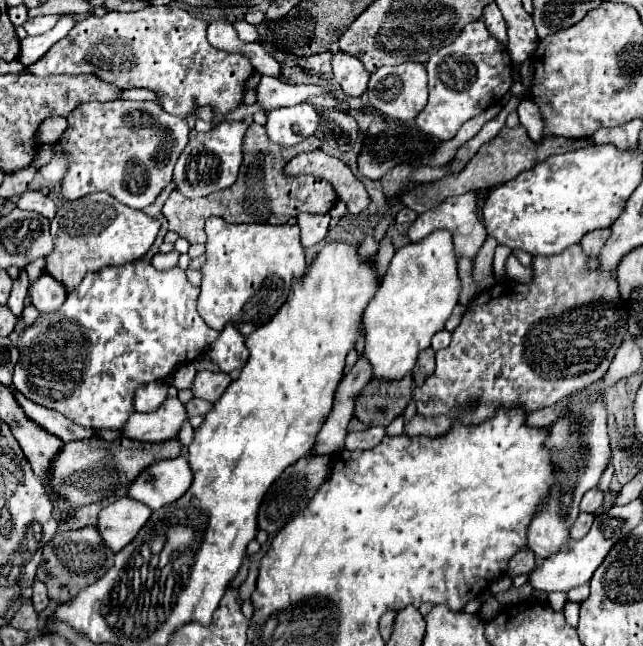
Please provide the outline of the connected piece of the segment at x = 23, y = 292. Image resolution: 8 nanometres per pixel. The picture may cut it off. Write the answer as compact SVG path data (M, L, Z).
M21 270L19 278L13 280L13 290L11 290L11 296L9 296L9 302L7 302L7 306L11 308L11 312L15 316L21 316L21 312L23 312L23 302L25 302L25 296L27 296L27 288L29 288L27 272Z

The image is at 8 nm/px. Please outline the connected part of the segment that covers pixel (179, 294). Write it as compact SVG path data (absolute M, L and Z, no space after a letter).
M141 258L141 260L135 260L131 264L123 264L123 266L109 266L105 270L99 270L99 272L93 272L93 274L87 274L81 282L81 286L77 286L77 290L73 290L71 294L67 294L67 300L63 302L63 306L53 312L53 314L41 314L37 318L37 322L33 326L27 326L23 330L23 334L19 336L19 342L17 342L17 348L19 348L19 362L15 366L15 372L13 372L13 388L23 394L27 400L39 404L39 406L45 406L49 410L57 410L61 412L63 416L71 418L73 422L81 424L81 426L87 426L87 428L97 428L97 430L119 430L125 426L127 418L133 414L133 396L135 396L135 390L143 384L149 384L149 382L159 382L159 380L165 380L177 366L185 364L185 362L193 362L211 342L217 340L219 332L215 332L213 328L209 328L203 318L199 316L197 312L197 296L199 296L199 288L193 286L187 276L185 276L185 270L181 270L177 266L175 268L169 268L169 270L155 270L153 264L147 260L147 258Z

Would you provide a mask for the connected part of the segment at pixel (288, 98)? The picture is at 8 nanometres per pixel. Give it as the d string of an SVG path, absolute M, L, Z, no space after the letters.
M261 76L255 90L257 90L255 104L265 112L273 108L301 104L309 96L329 94L329 88L323 88L317 84L287 84L281 78L269 78L269 76Z

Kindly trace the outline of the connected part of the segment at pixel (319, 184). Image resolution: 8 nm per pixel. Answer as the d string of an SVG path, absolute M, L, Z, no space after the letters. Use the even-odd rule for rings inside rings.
M251 124L243 138L243 164L239 178L233 186L213 192L205 198L185 198L179 190L173 190L163 204L161 212L169 222L169 230L177 232L181 238L185 238L189 244L205 244L205 220L219 216L225 222L263 222L263 224L285 224L289 218L301 214L301 212L317 212L325 214L333 208L337 194L329 182L319 180L315 176L297 176L297 178L285 178L283 168L285 164L301 154L301 152L313 152L321 146L321 140L311 136L297 146L277 146L269 142L265 126Z

